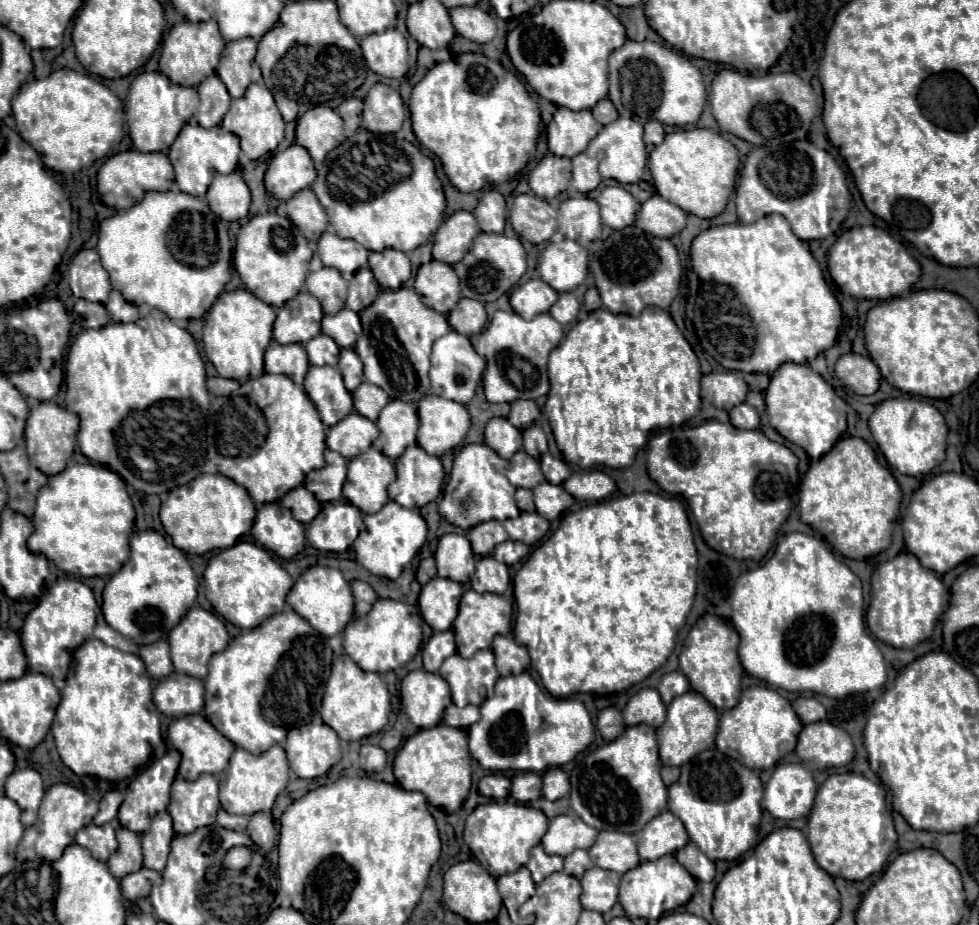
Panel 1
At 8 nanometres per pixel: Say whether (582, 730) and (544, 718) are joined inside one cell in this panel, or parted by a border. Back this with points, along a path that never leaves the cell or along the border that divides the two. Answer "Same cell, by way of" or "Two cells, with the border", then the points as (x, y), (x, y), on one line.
Same cell, by way of (584, 721)

